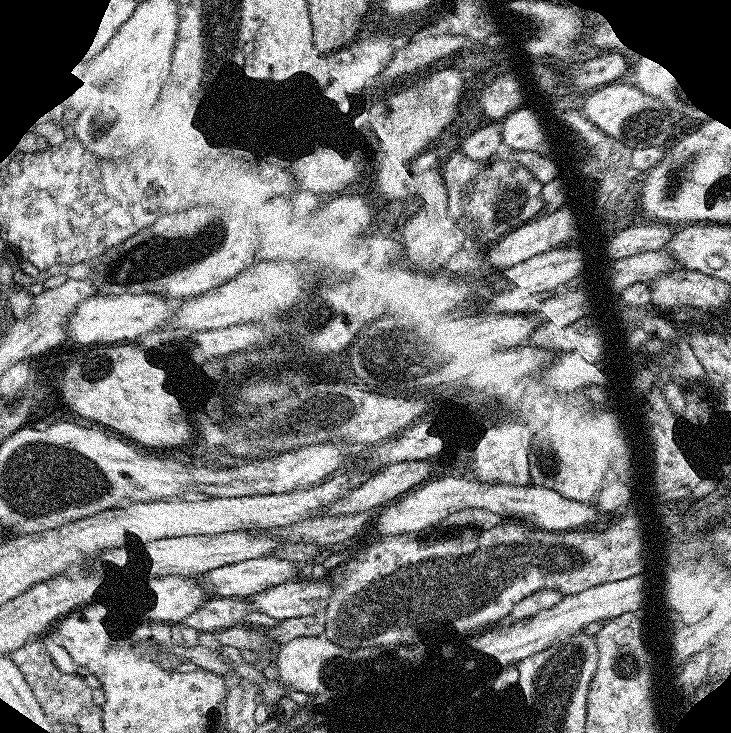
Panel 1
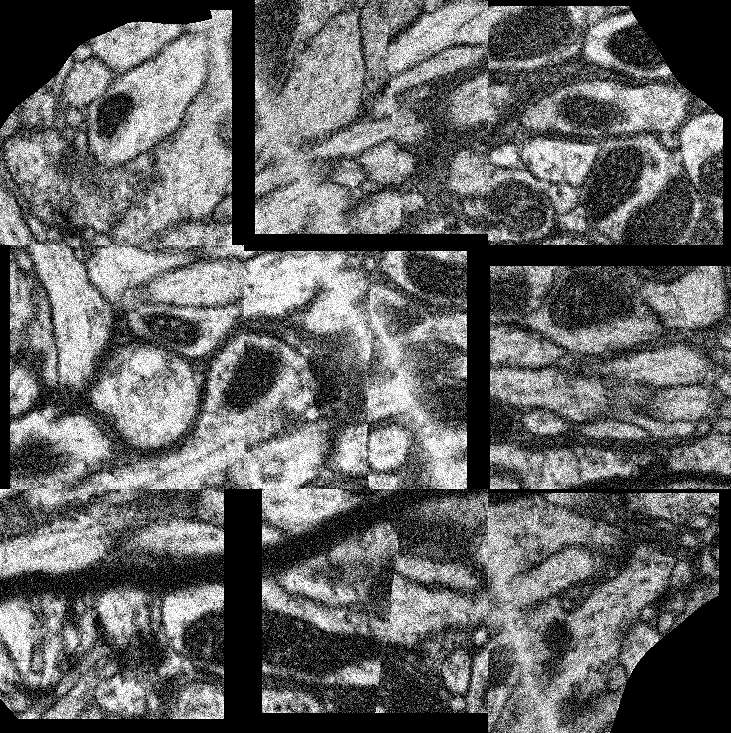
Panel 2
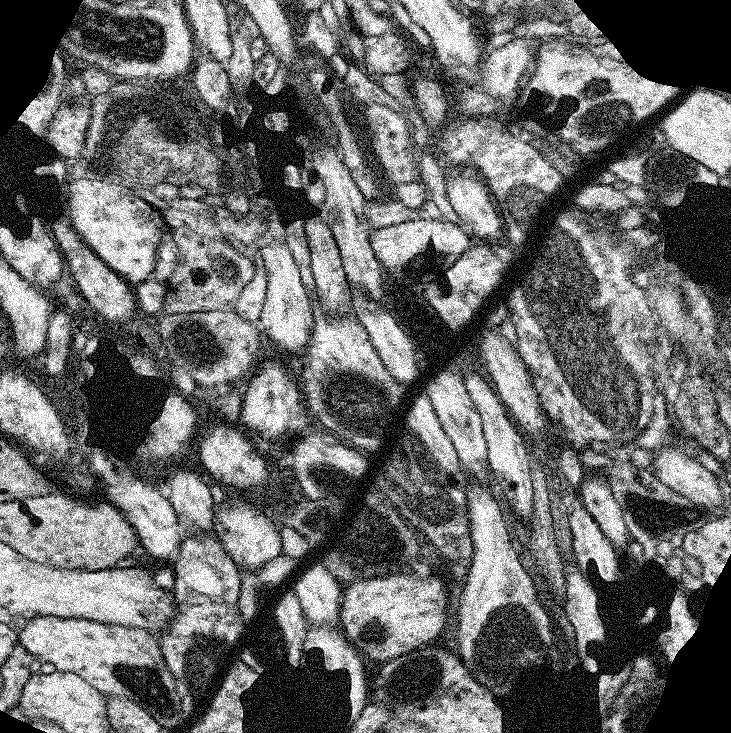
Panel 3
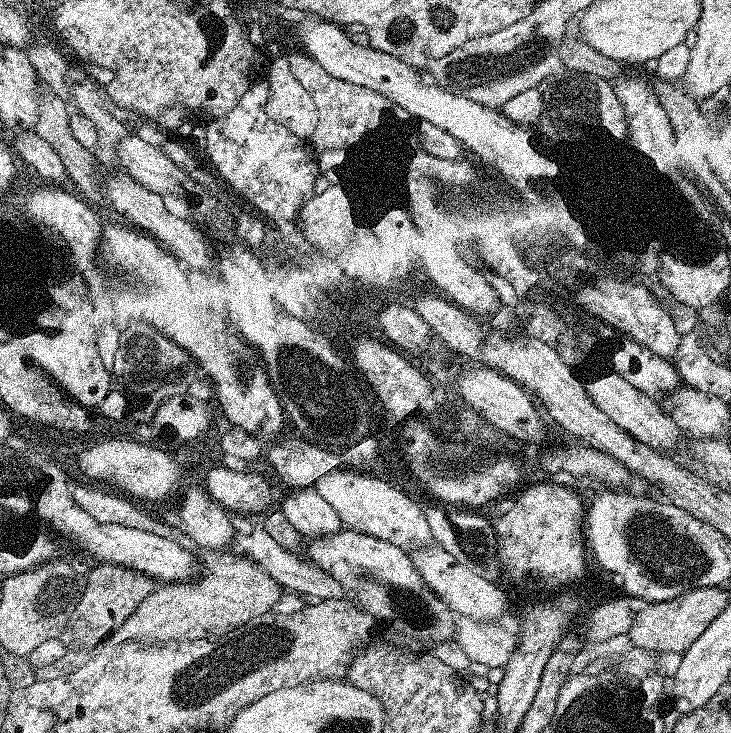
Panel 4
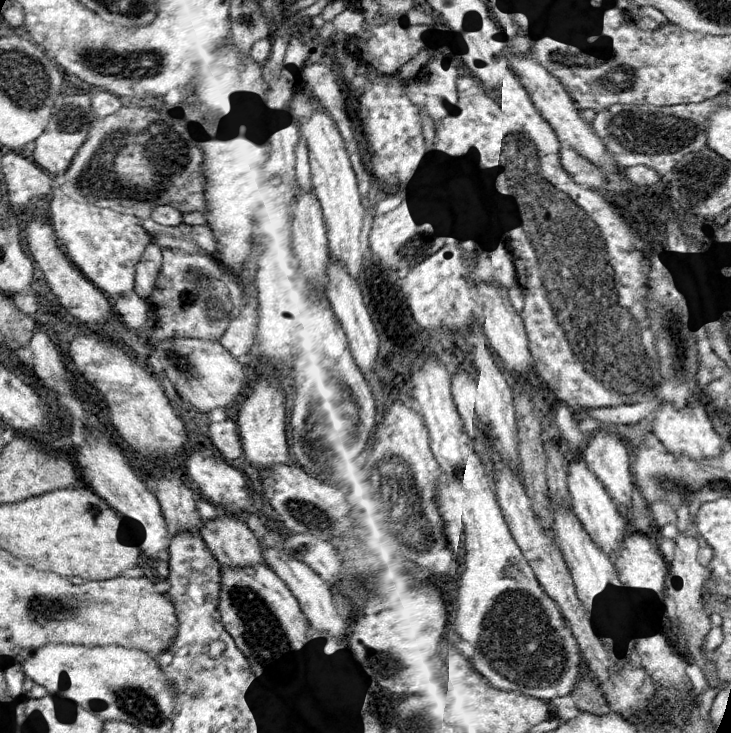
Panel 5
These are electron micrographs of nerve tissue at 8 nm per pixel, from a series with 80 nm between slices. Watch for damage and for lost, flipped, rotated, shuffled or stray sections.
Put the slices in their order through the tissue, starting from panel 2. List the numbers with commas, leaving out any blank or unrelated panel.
2, 4, 1, 5, 3

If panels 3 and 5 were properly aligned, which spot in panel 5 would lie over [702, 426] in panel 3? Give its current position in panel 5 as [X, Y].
[717, 392]

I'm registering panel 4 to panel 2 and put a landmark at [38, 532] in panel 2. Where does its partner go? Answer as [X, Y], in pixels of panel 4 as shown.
[703, 479]

